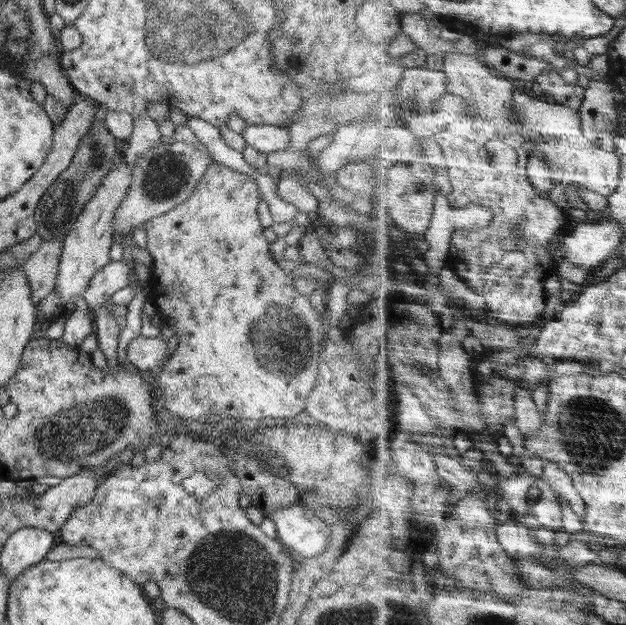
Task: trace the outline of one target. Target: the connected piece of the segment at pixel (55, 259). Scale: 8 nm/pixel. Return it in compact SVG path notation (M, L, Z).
M43 240L35 255L31 255L31 258L23 263L23 273L27 285L31 287L31 299L34 305L54 291L61 254L61 242Z

